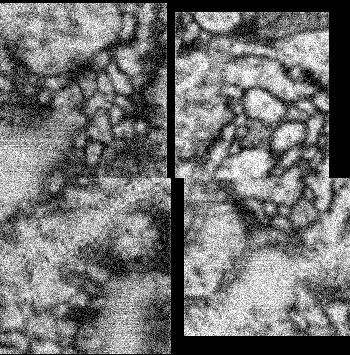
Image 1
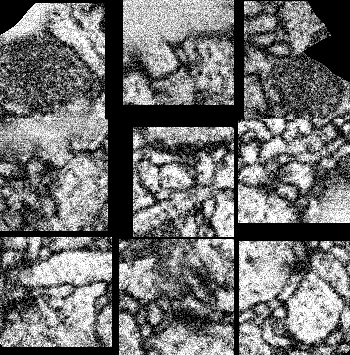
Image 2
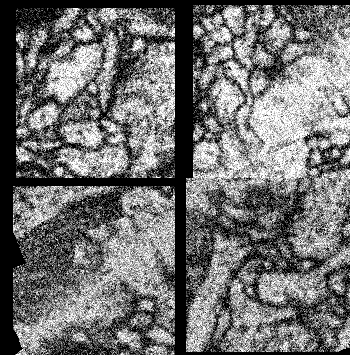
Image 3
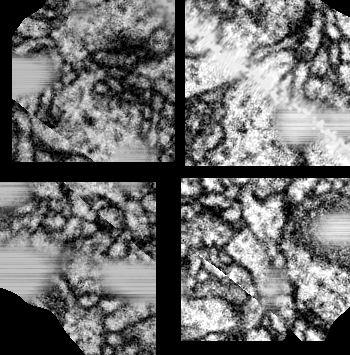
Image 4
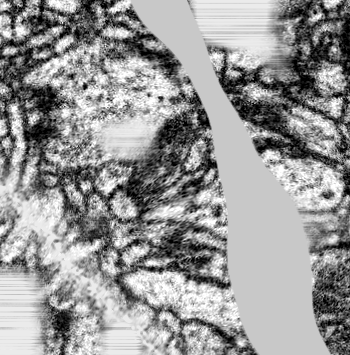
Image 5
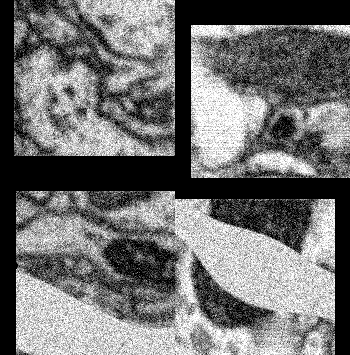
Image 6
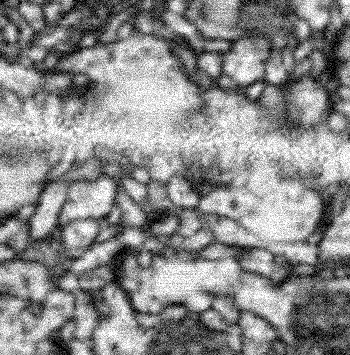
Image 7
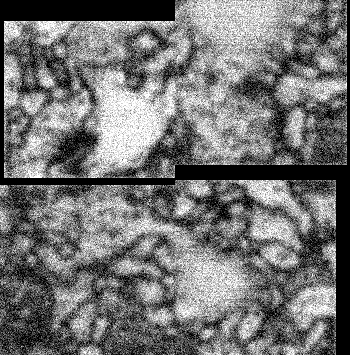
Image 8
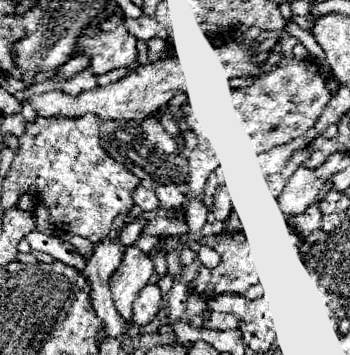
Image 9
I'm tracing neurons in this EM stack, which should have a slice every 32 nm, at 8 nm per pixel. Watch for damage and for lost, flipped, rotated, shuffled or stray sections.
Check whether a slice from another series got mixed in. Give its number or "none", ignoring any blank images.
6

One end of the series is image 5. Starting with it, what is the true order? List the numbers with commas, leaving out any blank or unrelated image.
5, 7, 9, 8, 4, 2, 3, 1

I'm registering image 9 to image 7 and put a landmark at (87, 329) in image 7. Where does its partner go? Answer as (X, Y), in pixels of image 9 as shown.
(234, 345)

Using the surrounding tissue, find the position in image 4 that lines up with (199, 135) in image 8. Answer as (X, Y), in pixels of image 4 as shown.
(224, 143)

